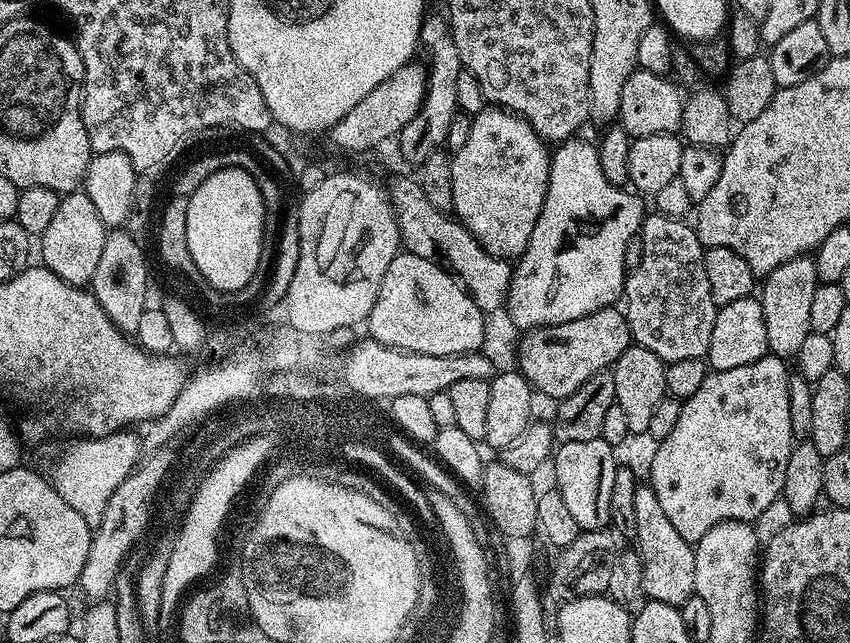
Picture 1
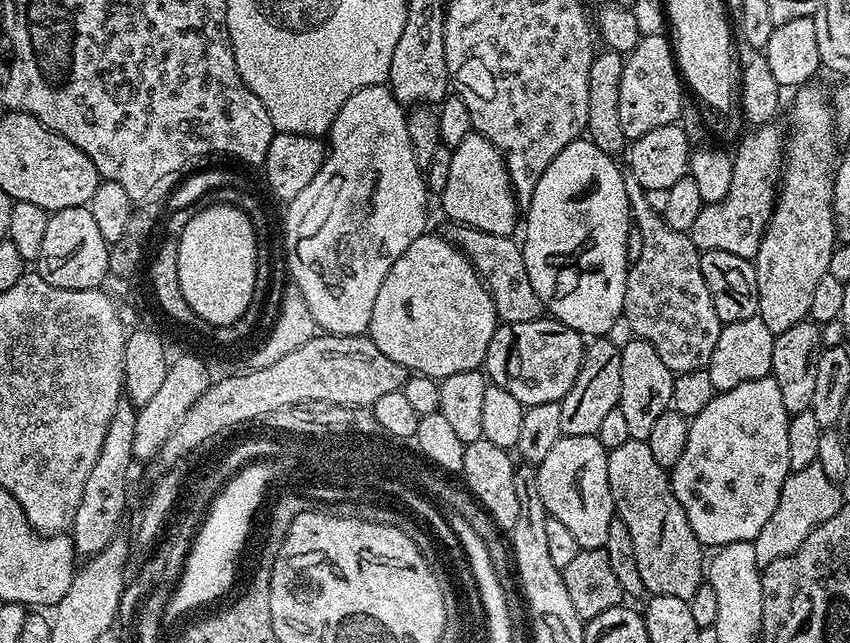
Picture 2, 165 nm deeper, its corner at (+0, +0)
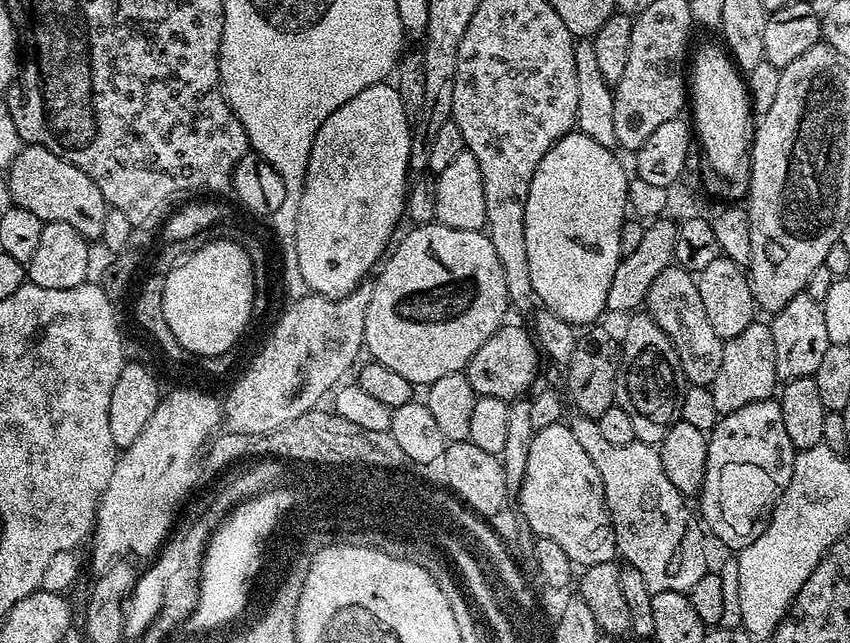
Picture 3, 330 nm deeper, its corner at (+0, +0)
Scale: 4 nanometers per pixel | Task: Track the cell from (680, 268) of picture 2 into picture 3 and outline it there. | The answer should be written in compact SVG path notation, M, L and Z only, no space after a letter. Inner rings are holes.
M673 264L662 272L650 286L645 300L647 313L666 331L667 337L674 342L685 381L689 385L709 387L717 377L722 364L724 341L717 337L711 328L710 318L699 297L696 279L693 273Z

